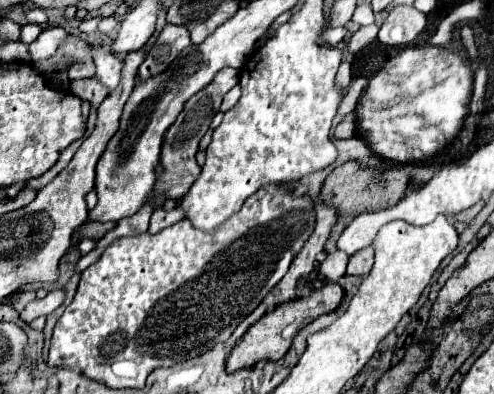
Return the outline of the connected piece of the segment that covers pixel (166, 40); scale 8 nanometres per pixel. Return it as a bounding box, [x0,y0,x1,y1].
[140,23,190,79]

